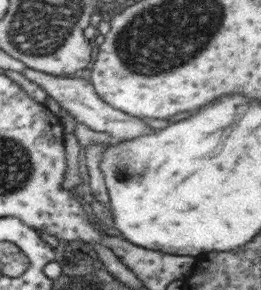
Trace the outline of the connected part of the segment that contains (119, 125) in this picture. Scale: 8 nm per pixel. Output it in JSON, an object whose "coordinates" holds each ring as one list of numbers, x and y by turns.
{"coordinates":[[26,68,22,74,32,82,41,86,46,91,48,97,54,98,65,112,72,114,76,122,82,122,96,132,106,132,110,134,112,139,117,142,126,142,126,140,134,140,140,138,144,134,150,134,153,128,148,127,144,120,130,116,126,112,116,110,114,106,106,104,105,100,94,90,92,82,87,76,80,78,57,77,52,74]]}

